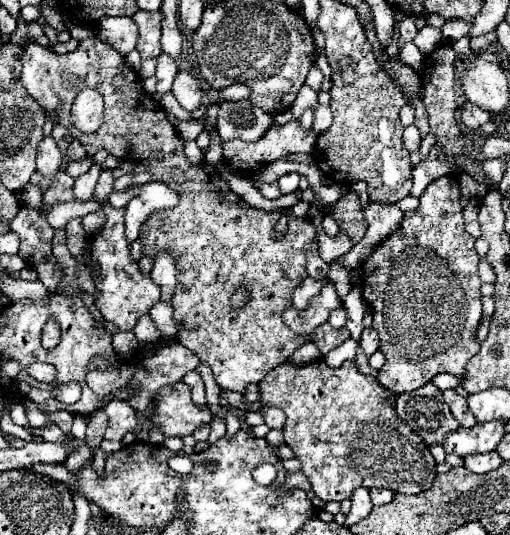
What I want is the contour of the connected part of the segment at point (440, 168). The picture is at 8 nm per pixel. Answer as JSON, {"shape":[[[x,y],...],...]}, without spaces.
{"shape":[[[426,158],[420,160],[418,166],[414,166],[414,186],[412,186],[412,196],[422,196],[426,186],[440,178],[456,172],[456,164],[450,164],[446,158]]]}

